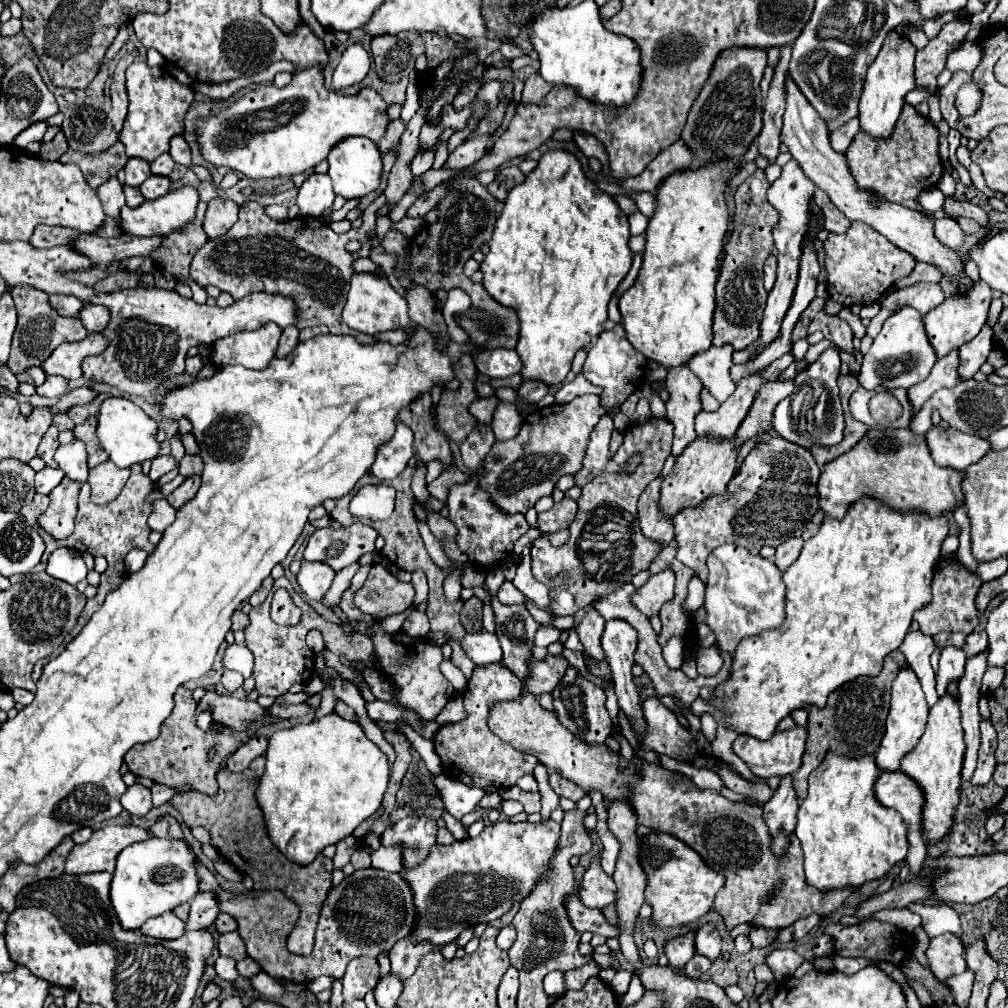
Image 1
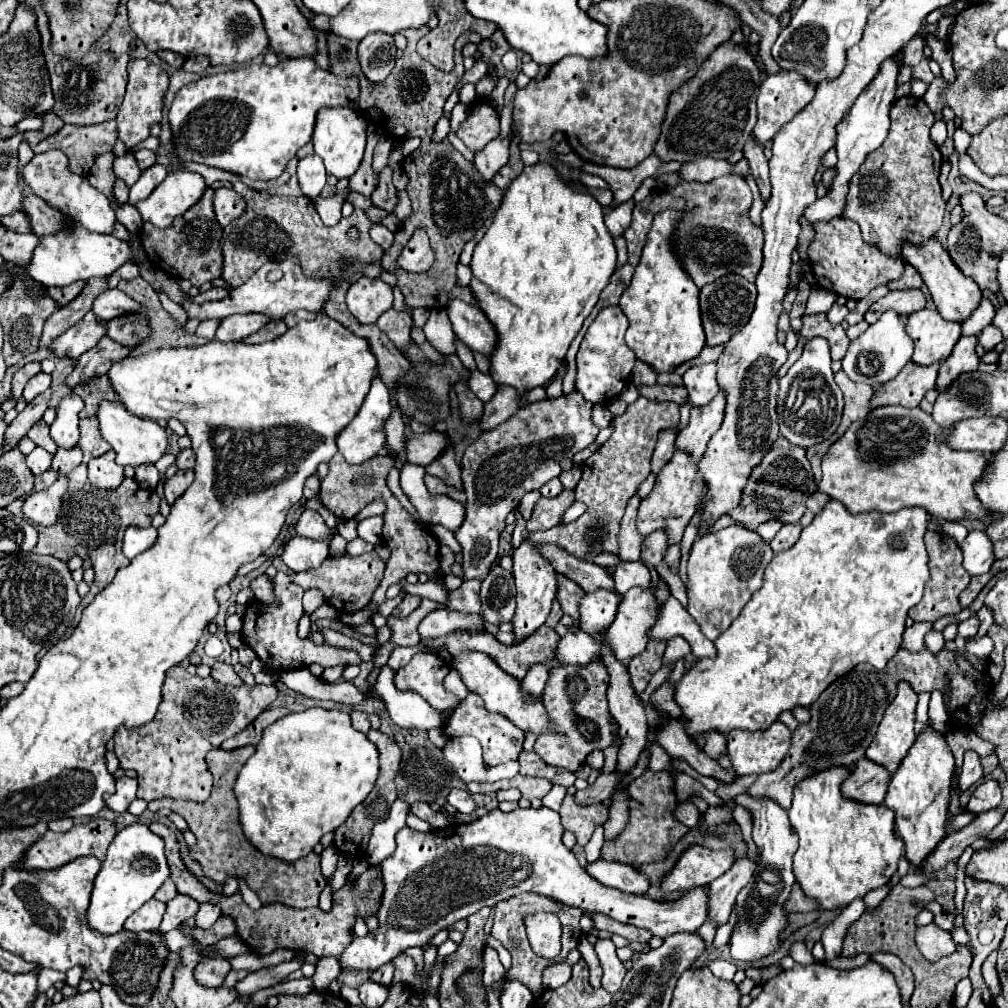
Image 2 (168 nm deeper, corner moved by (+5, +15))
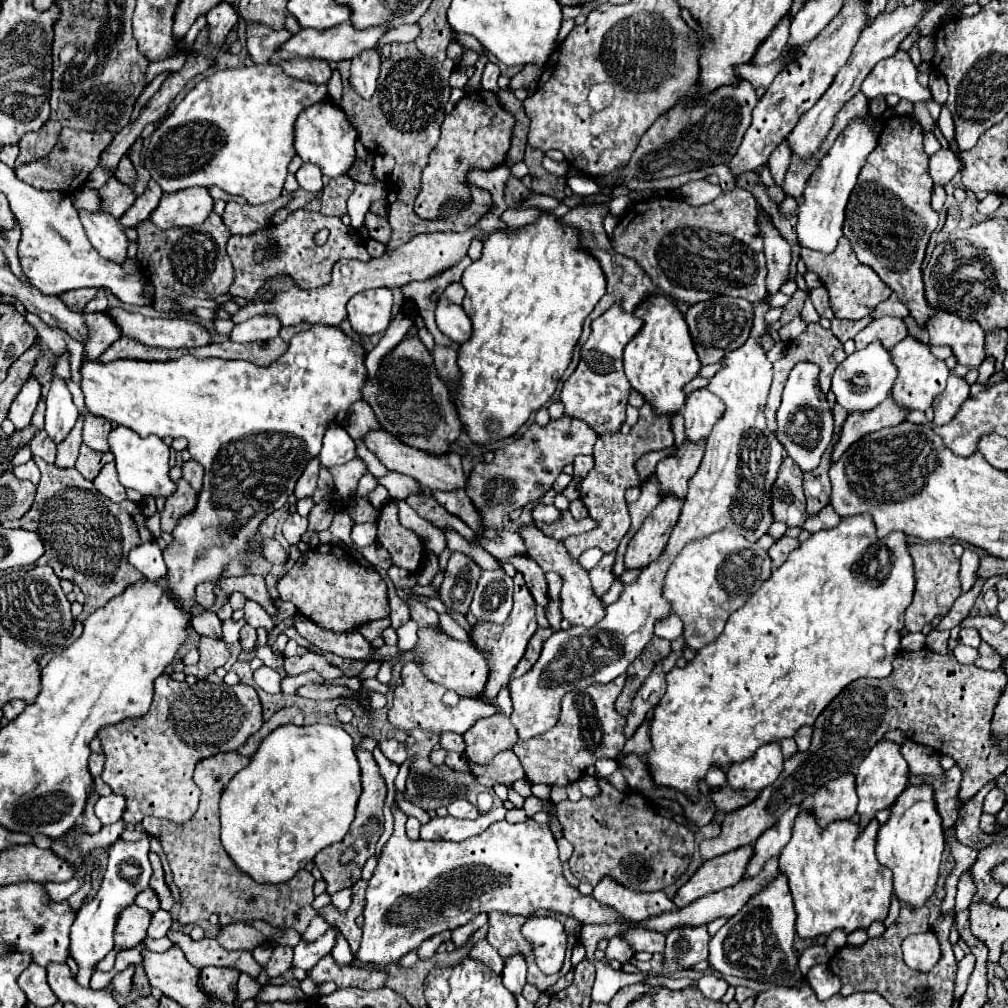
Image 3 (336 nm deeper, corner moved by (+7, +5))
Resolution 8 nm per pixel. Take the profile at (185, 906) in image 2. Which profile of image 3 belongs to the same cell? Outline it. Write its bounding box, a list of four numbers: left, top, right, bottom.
[147,911,173,939]

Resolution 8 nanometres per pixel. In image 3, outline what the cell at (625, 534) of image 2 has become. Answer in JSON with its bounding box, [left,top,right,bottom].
[589,551,615,597]

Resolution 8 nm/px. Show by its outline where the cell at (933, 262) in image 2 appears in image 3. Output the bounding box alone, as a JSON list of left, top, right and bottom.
[927,309,985,369]

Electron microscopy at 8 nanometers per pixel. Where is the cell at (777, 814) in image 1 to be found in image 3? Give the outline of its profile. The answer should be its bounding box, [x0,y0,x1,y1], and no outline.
[709,875,797,985]

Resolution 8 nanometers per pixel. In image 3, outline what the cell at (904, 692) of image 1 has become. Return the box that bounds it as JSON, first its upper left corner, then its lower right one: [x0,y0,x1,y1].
[857,739,909,827]

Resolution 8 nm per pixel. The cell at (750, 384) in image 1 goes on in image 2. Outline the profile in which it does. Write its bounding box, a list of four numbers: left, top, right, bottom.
[675,395,723,463]

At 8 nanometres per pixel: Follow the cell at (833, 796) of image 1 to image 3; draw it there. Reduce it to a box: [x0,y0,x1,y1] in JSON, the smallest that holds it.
[779,811,893,939]

